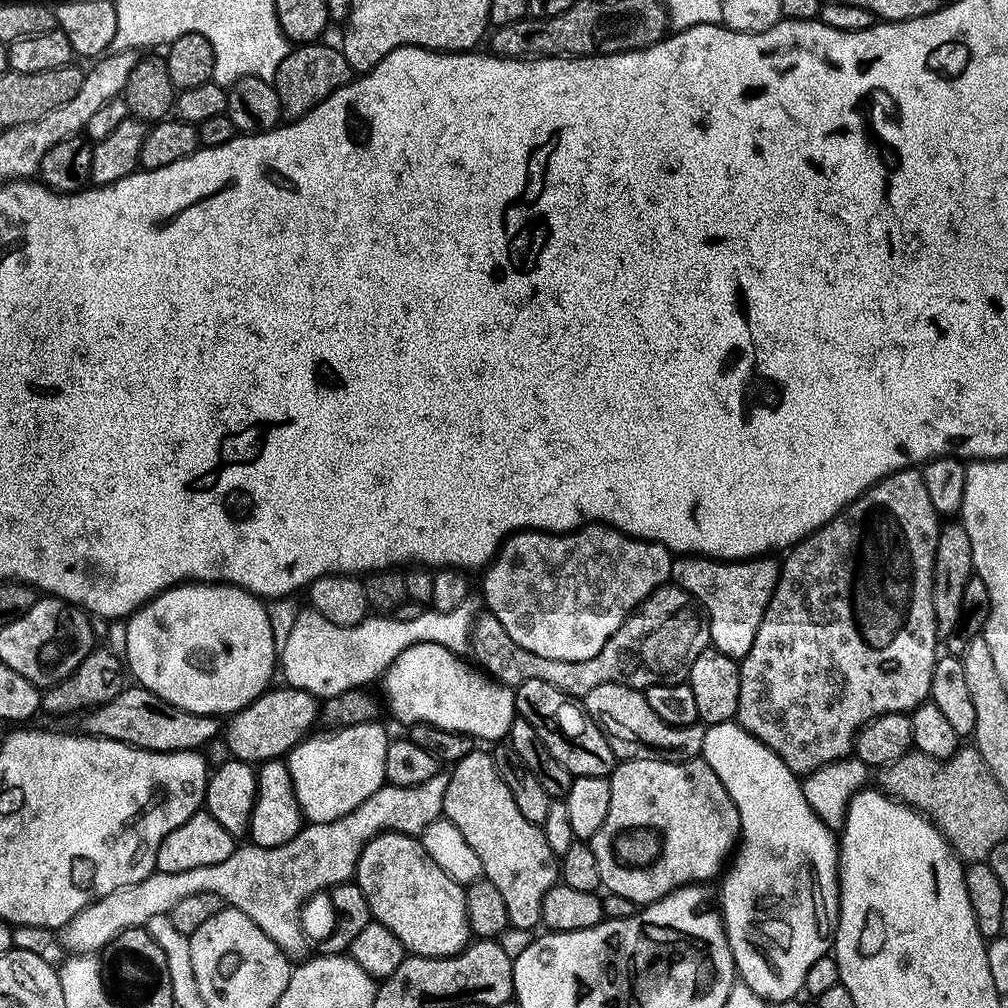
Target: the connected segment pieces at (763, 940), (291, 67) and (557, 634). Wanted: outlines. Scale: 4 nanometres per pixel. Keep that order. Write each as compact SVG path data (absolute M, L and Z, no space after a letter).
M735 719L727 720L721 724L709 724L705 727L702 758L711 766L714 774L718 774L722 786L726 786L730 798L736 804L737 810L740 811L740 841L738 851L735 853L735 856L737 855L736 865L729 870L728 877L726 877L727 872L723 877L723 880L725 879L724 900L722 896L722 915L739 979L746 986L750 986L750 990L754 990L754 994L761 996L764 1001L772 1003L773 1000L773 1005L778 1006L784 1000L796 1000L801 995L810 966L814 966L814 962L818 962L818 958L829 955L830 949L834 944L836 924L840 920L840 877L838 875L837 837L834 835L833 829L825 826L816 817L815 812L806 802L804 789L797 773L788 771L786 762L782 762L782 758L778 754L774 754L774 750L770 750L768 745L762 743L756 736L751 736L743 726L736 723Z
M304 42L293 47L282 58L274 77L274 87L278 94L280 111L289 121L299 120L310 110L314 110L327 96L337 92L343 84L353 79L354 73L346 62L339 47L331 48L321 42Z
M588 522L574 532L563 534L539 530L514 532L501 544L500 551L496 553L492 563L483 569L484 600L488 603L487 611L494 618L498 618L498 622L502 622L502 626L506 626L506 634L510 634L510 638L514 638L514 642L518 642L518 646L522 646L542 658L554 658L562 662L582 662L586 658L594 658L594 654L598 654L602 650L602 646L606 646L609 638L640 607L640 603L647 599L656 589L665 587L669 583L672 575L673 559L673 553L669 552L663 544L657 544L655 540L641 540L637 537L629 536L627 532L622 532L619 528L599 522Z

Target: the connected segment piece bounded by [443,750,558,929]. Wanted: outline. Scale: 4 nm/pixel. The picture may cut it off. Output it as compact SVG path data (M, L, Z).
M469 750L455 761L454 767L446 786L443 815L462 830L462 838L466 838L466 842L474 846L474 854L484 860L483 879L502 894L511 927L539 925L542 900L558 883L558 857L551 852L543 831L522 818L522 810L518 810L510 786L504 783L489 753L487 756L484 752Z

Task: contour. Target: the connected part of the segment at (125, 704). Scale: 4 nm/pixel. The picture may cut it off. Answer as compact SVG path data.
M140 694L137 700L127 696L115 705L116 720L112 720L111 710L104 708L108 706L95 709L95 731L101 737L122 740L125 744L134 744L137 748L148 749L149 752L178 752L178 746L185 750L199 749L199 744L206 743L216 732L218 720L215 716L196 716L193 712L184 712L181 708L175 708L173 704L166 704L148 694Z

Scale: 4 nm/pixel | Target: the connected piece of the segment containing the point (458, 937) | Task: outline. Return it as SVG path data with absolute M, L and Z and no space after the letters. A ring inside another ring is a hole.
M385 830L365 844L356 863L354 883L366 894L373 921L386 926L414 956L453 956L468 947L474 933L468 924L468 898L465 885L454 882L434 858L424 852L423 843L407 832Z

